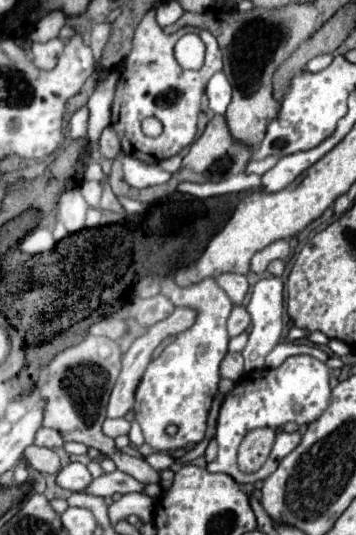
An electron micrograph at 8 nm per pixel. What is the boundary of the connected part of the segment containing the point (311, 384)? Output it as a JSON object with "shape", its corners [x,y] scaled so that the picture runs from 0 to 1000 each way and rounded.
{"shape":[[[843,662],[843,665],[815,665],[787,680],[781,688],[736,688],[713,695],[691,695],[657,721],[652,733],[635,736],[618,774],[612,774],[612,796],[607,796],[607,822],[612,822],[612,856],[579,871],[584,882],[629,882],[652,890],[669,905],[697,905],[719,897],[747,897],[775,875],[781,864],[826,841],[843,826],[843,811],[781,811],[770,837],[758,845],[758,856],[747,867],[713,882],[713,886],[685,886],[669,879],[663,867],[663,845],[680,826],[680,819],[713,804],[713,800],[787,800],[809,789],[831,789],[837,796],[882,789],[927,755],[927,692],[910,677]]]}

